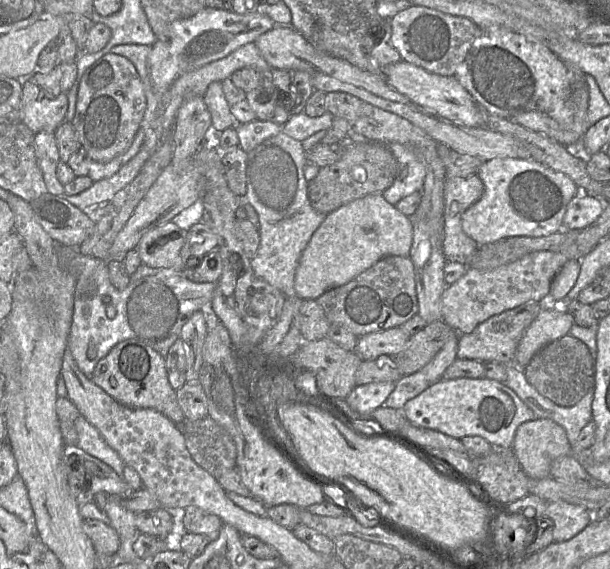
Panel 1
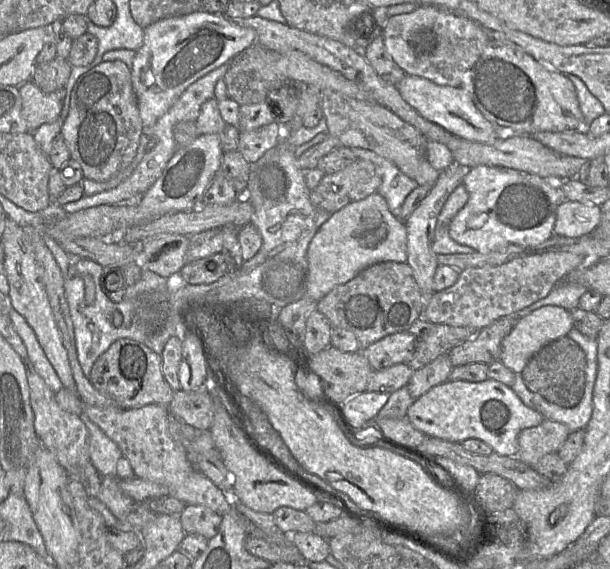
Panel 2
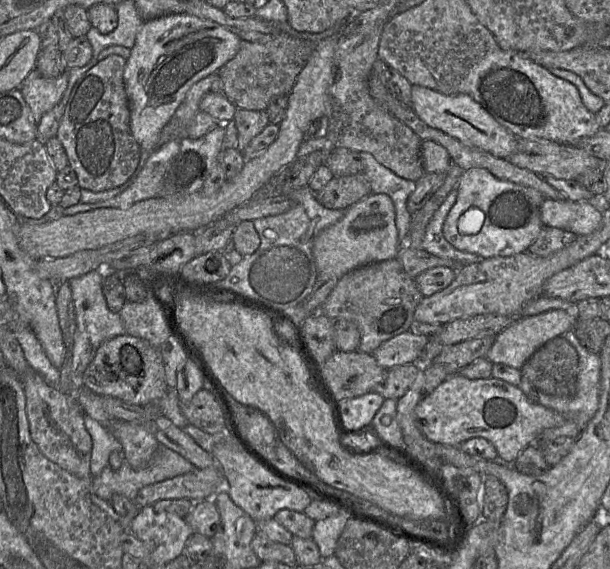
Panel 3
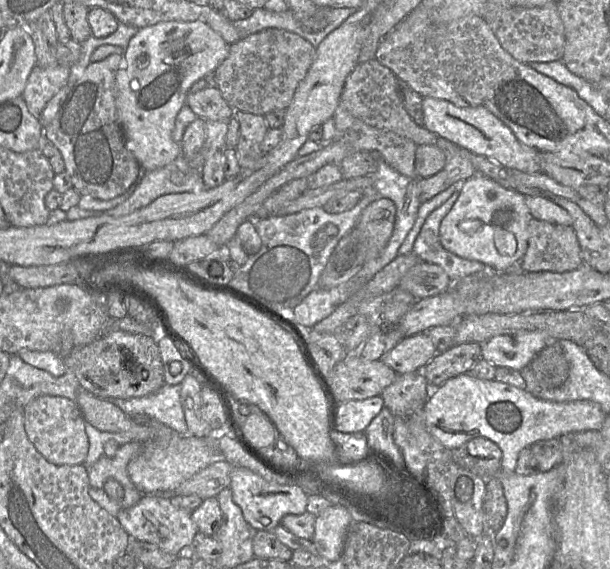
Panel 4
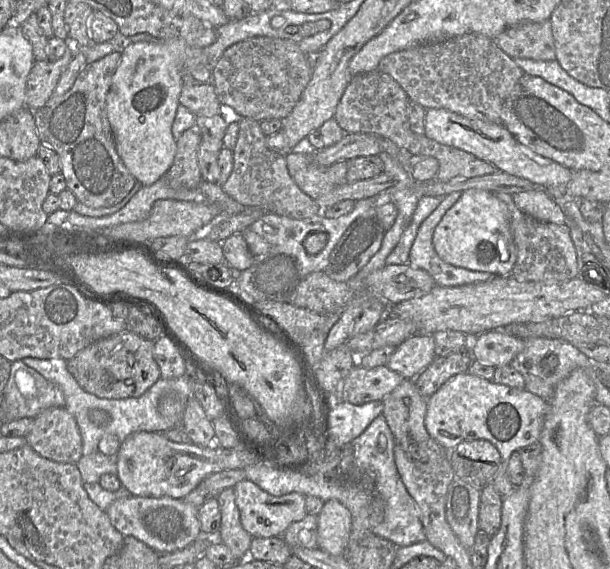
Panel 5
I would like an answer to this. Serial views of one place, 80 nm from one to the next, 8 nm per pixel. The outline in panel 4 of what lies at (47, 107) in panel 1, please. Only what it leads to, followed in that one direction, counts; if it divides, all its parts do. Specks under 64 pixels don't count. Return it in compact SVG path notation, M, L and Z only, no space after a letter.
M60 63L52 67L36 64L22 93L23 100L35 117L40 119L48 102L67 84L69 76L70 67Z

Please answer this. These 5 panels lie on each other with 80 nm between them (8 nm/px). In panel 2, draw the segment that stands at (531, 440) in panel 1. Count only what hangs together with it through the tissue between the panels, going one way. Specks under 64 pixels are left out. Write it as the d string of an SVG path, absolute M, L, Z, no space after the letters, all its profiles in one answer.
M544 419L538 426L523 429L519 433L517 457L534 468L544 455L556 453L570 433L565 424Z

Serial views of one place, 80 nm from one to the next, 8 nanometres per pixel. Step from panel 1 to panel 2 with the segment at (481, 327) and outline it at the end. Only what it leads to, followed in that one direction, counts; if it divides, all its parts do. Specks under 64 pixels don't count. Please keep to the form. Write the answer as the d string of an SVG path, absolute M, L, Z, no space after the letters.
M523 310L496 320L472 338L452 348L447 353L452 366L478 362L490 364L499 361L502 341L517 322L525 316Z

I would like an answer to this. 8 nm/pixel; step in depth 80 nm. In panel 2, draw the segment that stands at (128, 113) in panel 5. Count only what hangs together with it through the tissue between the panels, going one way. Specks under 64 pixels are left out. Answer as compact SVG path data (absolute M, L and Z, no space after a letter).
M204 9L164 18L145 28L143 45L136 50L131 66L143 128L153 127L191 84L257 43L256 38L253 28L242 27L222 14Z

